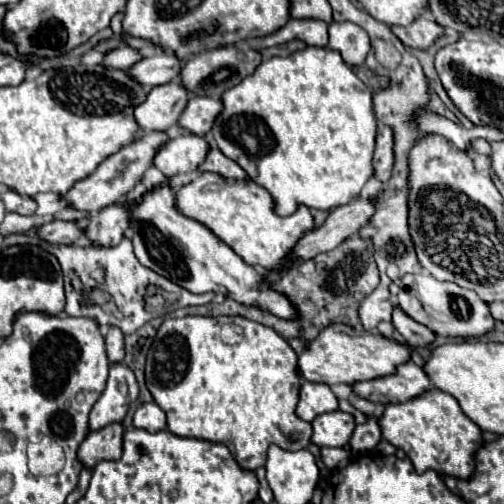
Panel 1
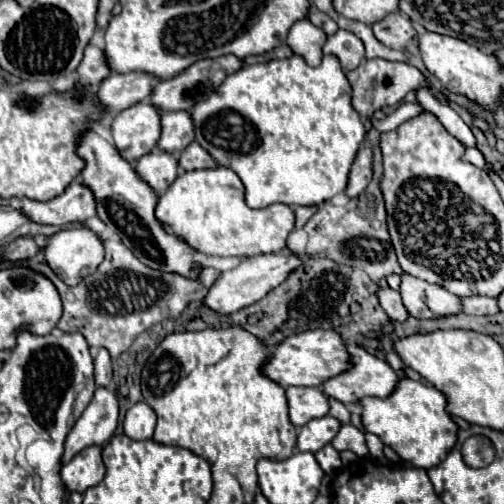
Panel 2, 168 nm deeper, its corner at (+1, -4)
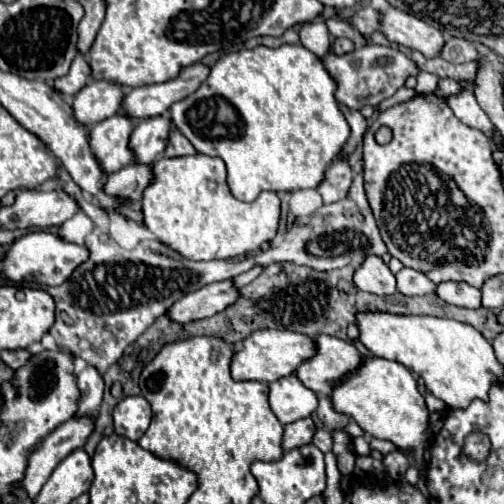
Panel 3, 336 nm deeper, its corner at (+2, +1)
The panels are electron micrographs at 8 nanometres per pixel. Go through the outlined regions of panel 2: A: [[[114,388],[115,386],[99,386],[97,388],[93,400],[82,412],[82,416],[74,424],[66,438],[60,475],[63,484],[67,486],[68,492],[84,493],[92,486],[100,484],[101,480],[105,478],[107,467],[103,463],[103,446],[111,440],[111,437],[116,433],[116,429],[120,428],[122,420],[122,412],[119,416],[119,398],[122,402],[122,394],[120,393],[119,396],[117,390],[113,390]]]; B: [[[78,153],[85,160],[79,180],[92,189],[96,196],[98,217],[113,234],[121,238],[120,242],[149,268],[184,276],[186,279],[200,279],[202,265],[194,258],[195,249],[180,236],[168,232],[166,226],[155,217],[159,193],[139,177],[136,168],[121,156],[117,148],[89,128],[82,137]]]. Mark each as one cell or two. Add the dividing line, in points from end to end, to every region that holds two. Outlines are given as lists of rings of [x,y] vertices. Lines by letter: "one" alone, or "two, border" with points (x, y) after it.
A: two, border (102, 446), (100, 444), (88, 445), (62, 465)
B: one

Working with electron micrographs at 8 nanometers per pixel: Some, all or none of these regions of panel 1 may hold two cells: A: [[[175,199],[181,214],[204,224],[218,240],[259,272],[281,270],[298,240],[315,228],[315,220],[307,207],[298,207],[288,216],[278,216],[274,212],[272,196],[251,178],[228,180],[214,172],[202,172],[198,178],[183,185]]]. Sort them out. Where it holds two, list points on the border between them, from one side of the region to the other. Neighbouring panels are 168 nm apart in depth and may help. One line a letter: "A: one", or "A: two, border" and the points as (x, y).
A: one

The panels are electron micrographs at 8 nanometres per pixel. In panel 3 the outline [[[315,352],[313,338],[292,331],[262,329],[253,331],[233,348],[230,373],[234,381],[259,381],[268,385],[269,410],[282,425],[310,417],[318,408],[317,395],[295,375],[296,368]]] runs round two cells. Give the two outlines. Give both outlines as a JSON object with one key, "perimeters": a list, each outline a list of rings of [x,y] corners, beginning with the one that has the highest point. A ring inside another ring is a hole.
{"perimeters":[[[[262,329],[253,331],[242,339],[238,347],[233,348],[230,361],[230,373],[234,381],[259,381],[271,383],[275,379],[295,374],[306,359],[315,352],[313,338],[292,331],[277,329]]],[[[295,374],[275,379],[267,385],[269,410],[283,426],[310,417],[318,408],[317,395],[302,384]]]]}

